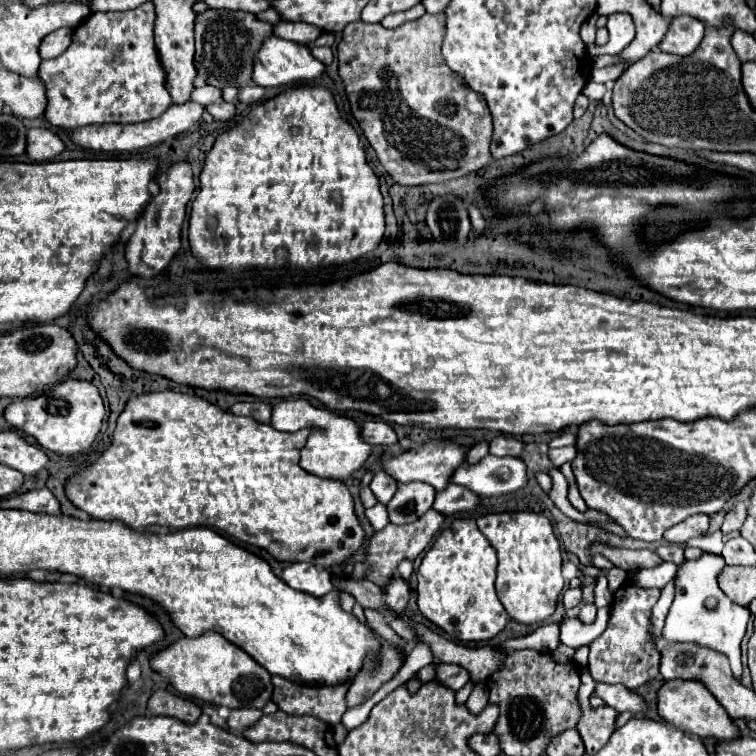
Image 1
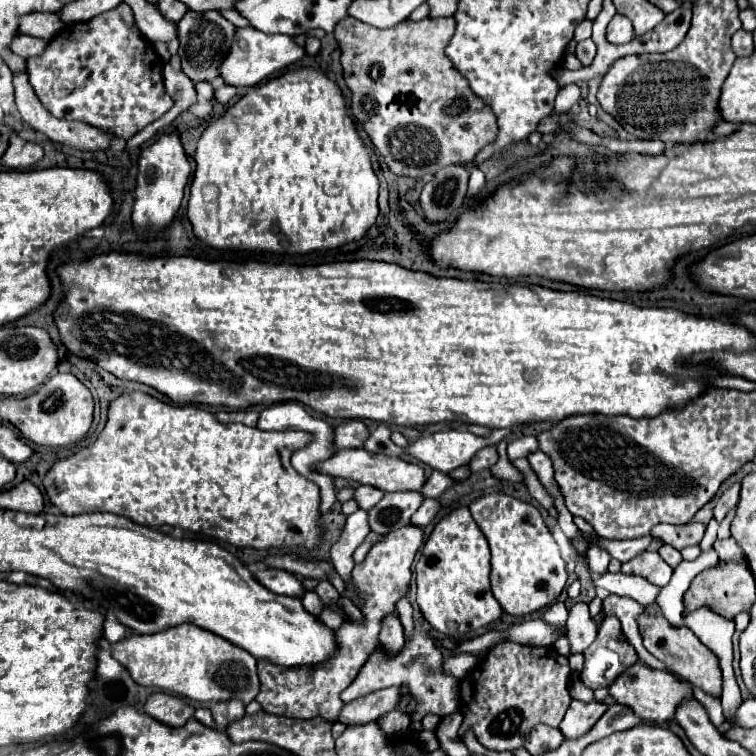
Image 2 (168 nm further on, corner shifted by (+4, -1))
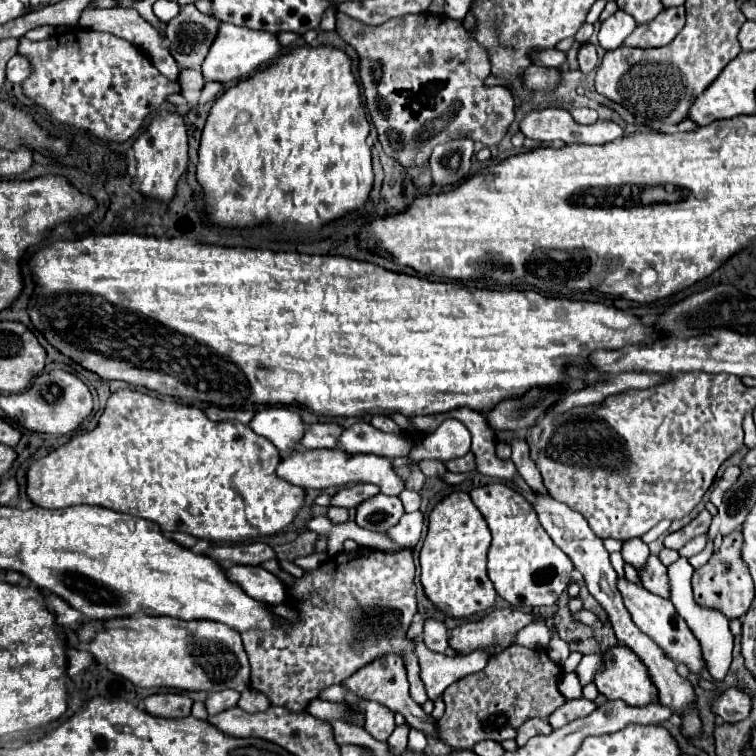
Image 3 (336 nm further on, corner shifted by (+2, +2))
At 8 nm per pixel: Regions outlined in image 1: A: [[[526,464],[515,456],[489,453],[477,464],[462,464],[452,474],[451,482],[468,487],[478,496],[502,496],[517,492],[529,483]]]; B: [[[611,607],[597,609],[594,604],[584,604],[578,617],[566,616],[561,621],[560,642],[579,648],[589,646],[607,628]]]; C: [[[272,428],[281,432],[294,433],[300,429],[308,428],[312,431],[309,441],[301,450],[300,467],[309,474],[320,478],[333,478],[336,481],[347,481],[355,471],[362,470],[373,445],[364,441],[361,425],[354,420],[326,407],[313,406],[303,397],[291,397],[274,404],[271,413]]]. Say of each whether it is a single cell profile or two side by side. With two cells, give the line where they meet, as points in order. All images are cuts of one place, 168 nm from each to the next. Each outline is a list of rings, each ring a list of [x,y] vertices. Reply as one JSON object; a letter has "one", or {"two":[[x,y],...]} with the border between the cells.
{"A":"one","B":{"two":[[597,609],[596,615],[590,623],[583,623],[578,617]]},"C":"one"}

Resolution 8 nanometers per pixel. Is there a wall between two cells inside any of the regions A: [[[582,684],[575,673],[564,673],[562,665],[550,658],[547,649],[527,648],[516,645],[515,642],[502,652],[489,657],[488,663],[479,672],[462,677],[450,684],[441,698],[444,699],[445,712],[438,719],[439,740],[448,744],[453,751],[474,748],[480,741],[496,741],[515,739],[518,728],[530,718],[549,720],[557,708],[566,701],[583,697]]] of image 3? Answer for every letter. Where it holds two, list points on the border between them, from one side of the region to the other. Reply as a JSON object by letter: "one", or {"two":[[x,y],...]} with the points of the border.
{"A":{"two":[[565,673],[558,682],[558,688],[566,700]]}}

